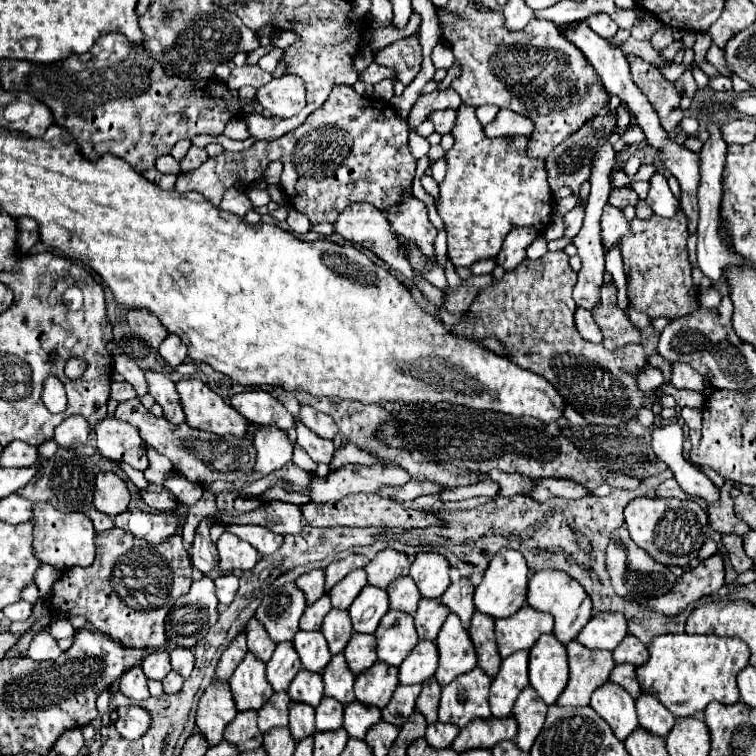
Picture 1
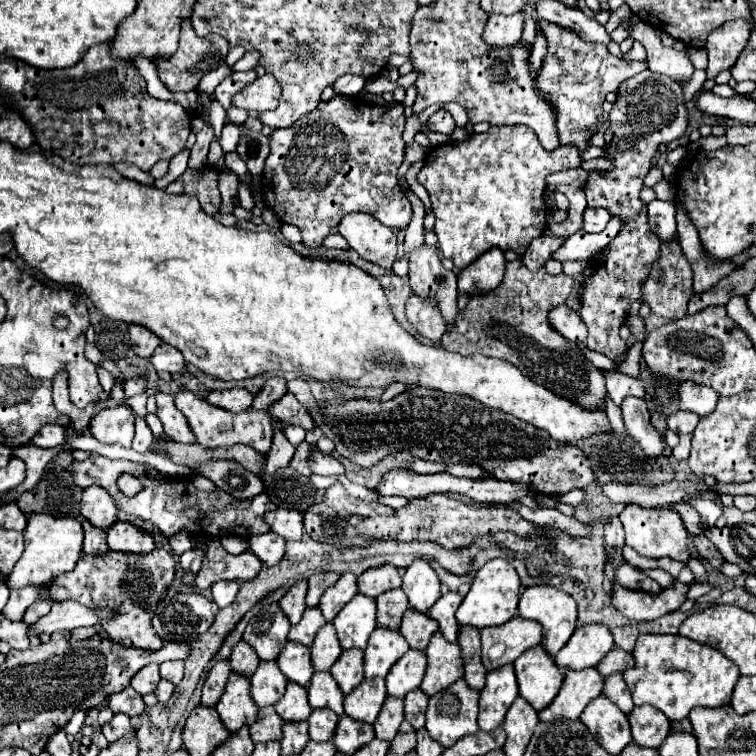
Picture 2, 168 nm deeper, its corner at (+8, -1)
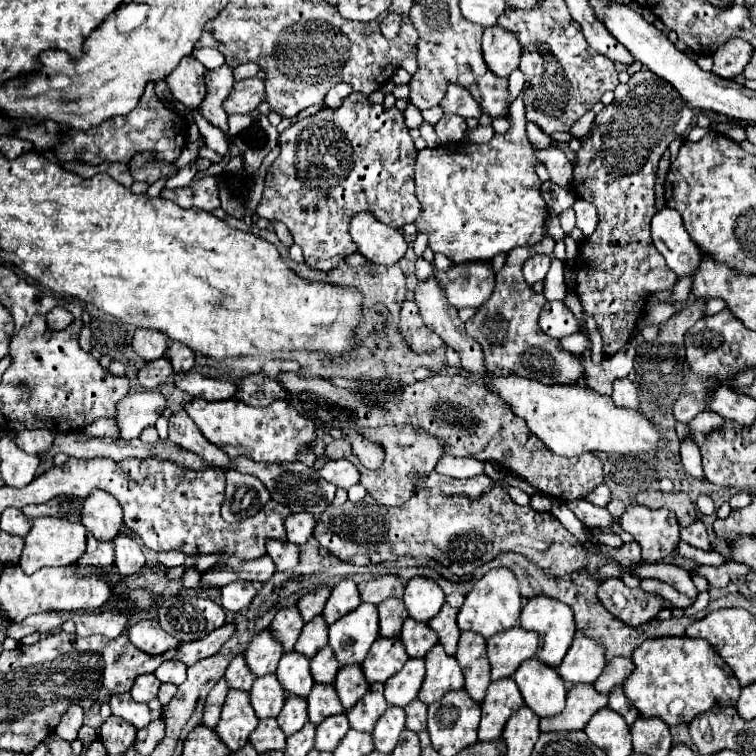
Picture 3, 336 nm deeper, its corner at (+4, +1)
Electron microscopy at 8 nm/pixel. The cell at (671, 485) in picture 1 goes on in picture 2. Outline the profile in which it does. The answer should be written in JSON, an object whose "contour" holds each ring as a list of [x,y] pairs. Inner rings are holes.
{"contour":[[[689,498],[689,504],[701,514],[701,520],[705,526],[715,526],[717,518],[721,516],[721,506],[717,506],[713,500],[707,500],[707,498]]]}

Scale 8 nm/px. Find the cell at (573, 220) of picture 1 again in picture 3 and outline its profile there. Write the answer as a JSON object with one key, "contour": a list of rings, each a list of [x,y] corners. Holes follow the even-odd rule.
{"contour":[[[535,254],[529,260],[525,260],[523,276],[529,284],[535,284],[537,280],[543,280],[547,276],[549,266],[551,266],[551,258],[547,254]]]}

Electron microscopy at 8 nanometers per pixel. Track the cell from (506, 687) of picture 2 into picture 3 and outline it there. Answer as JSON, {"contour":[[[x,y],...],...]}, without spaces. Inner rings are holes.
{"contour":[[[501,678],[489,684],[487,696],[481,702],[481,724],[479,740],[487,742],[499,738],[509,716],[523,706],[521,692],[513,678]]]}

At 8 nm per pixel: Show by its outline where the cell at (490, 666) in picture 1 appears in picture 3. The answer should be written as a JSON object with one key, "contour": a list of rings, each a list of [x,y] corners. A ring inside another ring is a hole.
{"contour":[[[461,632],[457,654],[455,654],[463,674],[465,688],[475,702],[485,698],[485,690],[491,684],[489,662],[485,656],[485,638],[475,632]]]}

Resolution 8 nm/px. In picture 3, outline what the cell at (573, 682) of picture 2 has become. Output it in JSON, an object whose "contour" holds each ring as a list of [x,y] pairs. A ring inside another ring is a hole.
{"contour":[[[571,684],[567,690],[567,704],[563,712],[541,718],[541,730],[577,730],[585,728],[589,718],[603,706],[607,706],[609,696],[595,690],[593,684]]]}

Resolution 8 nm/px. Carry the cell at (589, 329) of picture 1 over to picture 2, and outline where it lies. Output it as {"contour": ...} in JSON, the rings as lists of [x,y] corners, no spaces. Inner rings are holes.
{"contour":[[[555,306],[549,312],[549,324],[551,328],[555,328],[563,338],[575,342],[577,346],[583,346],[587,340],[587,326],[583,324],[583,320],[579,318],[579,314],[575,314],[571,308],[563,306]]]}

